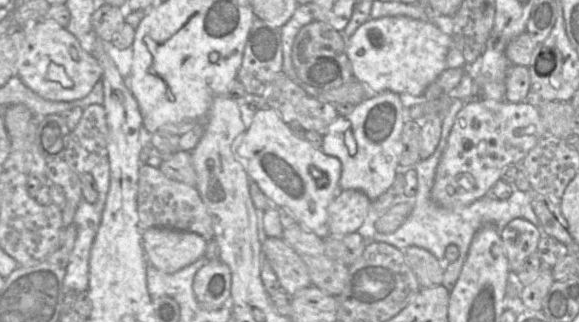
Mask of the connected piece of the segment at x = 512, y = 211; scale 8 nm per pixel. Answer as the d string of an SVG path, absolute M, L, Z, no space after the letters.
M465 72L459 84L449 92L448 96L451 98L451 104L442 117L439 143L430 157L424 160L420 159L414 166L417 175L417 192L414 196L414 205L410 215L393 233L378 233L374 228L374 224L382 215L369 206L368 214L363 224L356 232L367 242L384 242L400 250L403 250L408 246L424 248L433 254L441 265L445 259L446 247L450 244L456 245L459 250L459 257L454 262L448 264L444 270L442 281L442 285L451 292L459 278L473 237L481 227L492 225L498 231L501 231L511 220L523 218L535 225L541 236L547 234L531 207L528 192L520 191L514 187L511 196L506 200L497 199L491 191L465 207L445 208L432 201L431 189L434 183L436 168L442 153L446 148L448 136L454 124L456 114L464 106L466 101L469 101L470 99L479 99L478 87L472 77Z

